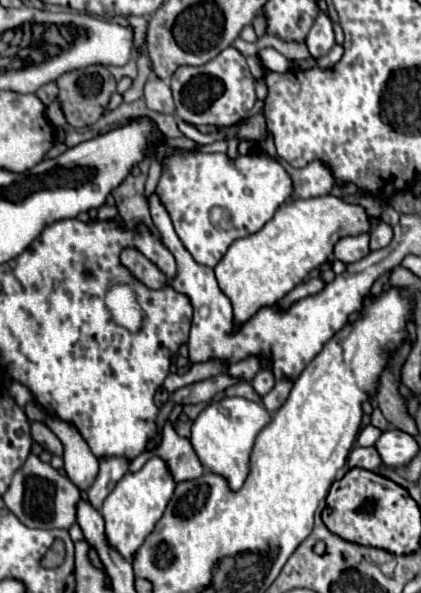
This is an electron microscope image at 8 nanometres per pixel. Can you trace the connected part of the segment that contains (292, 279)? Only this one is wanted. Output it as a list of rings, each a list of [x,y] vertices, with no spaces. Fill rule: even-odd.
[[[318,196],[308,200],[284,202],[272,220],[258,232],[238,238],[230,244],[224,258],[214,266],[220,290],[232,302],[234,328],[246,324],[258,310],[274,306],[312,270],[320,268],[332,256],[334,244],[344,236],[360,236],[370,230],[362,206],[346,204],[336,196]]]

